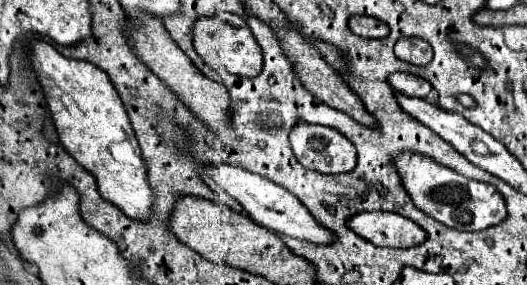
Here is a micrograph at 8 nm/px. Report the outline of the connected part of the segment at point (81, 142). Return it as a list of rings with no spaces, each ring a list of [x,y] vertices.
[[[33,42],[31,66],[37,72],[39,84],[43,86],[51,118],[55,122],[59,140],[65,146],[65,150],[95,176],[99,194],[107,202],[117,206],[127,218],[147,222],[153,214],[153,198],[155,198],[147,182],[147,164],[139,162],[137,166],[133,166],[117,162],[109,150],[111,142],[127,140],[135,144],[135,152],[139,154],[129,116],[109,76],[89,62],[61,56],[47,42]]]

